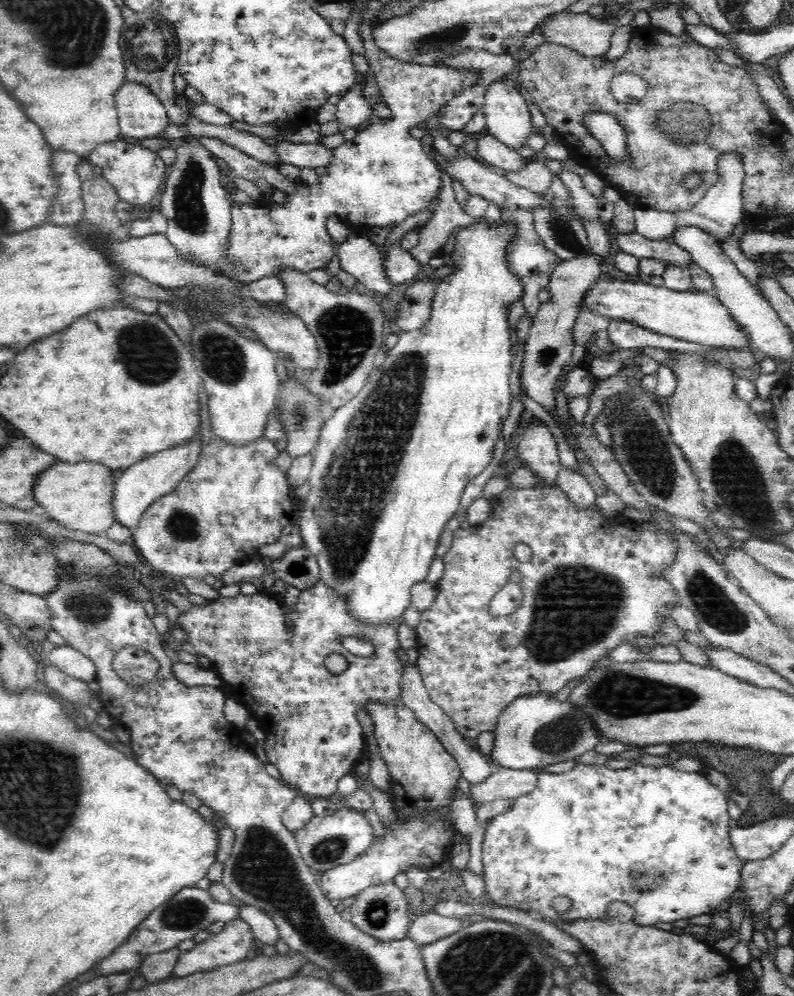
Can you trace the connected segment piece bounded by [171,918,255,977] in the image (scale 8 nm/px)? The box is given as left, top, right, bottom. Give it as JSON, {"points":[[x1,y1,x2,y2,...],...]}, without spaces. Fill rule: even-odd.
{"points":[[236,918,226,923,222,932,212,933,207,940,181,952,171,976,188,976,200,970,244,960,254,946,254,939,250,926,244,920]]}

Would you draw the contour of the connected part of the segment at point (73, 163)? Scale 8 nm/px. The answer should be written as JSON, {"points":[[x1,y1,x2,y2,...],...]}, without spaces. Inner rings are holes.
{"points":[[70,151,51,153,49,168,54,177,57,192,49,204,45,222,52,226,70,226,84,221,85,208,81,197,81,179,77,167,82,156]]}

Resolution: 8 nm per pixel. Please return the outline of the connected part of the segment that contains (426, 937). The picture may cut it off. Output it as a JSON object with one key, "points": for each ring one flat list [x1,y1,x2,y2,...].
{"points":[[428,911,413,918,406,937,418,945,427,945,460,931,469,921,468,917,449,918,435,911]]}

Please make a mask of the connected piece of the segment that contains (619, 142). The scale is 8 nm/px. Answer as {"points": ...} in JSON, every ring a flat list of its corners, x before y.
{"points":[[590,112,586,116,586,125,592,136,602,141,608,155,616,161,625,161,625,132,621,130,620,123,615,122,609,114,603,112]]}

